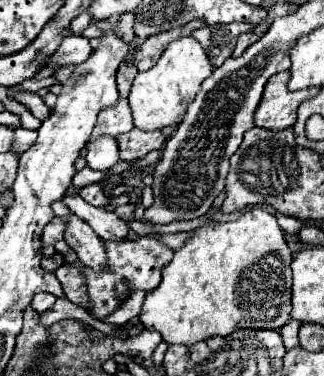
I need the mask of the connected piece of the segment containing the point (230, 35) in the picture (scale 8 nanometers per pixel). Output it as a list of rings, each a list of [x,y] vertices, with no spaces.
[[[234,22],[234,24],[212,24],[212,26],[204,26],[196,32],[192,32],[192,36],[204,46],[210,62],[214,68],[218,68],[224,60],[228,60],[234,52],[236,40],[242,32],[252,30],[252,24],[244,24],[244,22]]]

